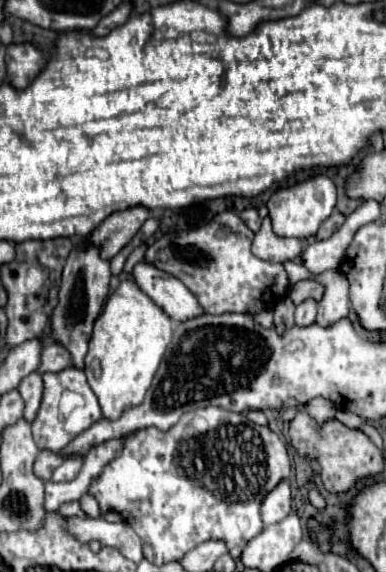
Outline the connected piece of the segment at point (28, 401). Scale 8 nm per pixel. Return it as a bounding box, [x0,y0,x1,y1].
[17,372,43,422]

